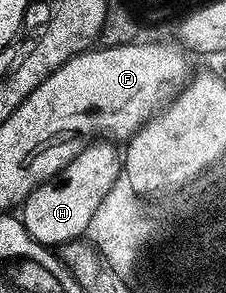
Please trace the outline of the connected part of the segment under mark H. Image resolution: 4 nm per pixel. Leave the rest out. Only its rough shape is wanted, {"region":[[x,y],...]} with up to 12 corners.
{"region":[[90,141],[20,207],[38,243],[81,240],[124,159]]}

